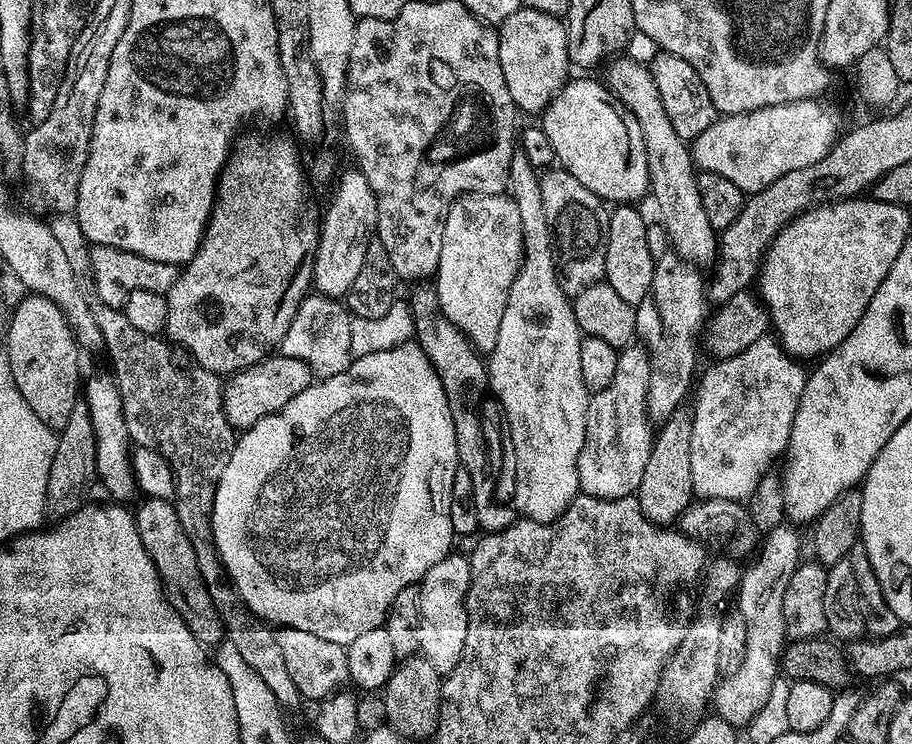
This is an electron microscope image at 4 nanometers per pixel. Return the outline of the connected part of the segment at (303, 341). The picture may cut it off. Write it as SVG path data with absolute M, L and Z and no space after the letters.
M311 294L292 312L292 321L282 338L279 351L290 358L298 358L312 368L317 377L342 374L352 365L350 350L350 322L352 313L339 299Z

